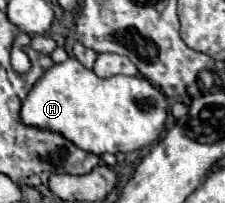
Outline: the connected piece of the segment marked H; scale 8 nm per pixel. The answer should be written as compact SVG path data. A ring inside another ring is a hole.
M68 58L62 64L54 64L44 72L40 80L32 86L26 100L20 108L20 120L24 126L34 126L40 130L50 130L62 134L66 140L76 144L78 148L92 152L96 156L104 152L132 152L152 144L166 122L166 98L164 94L154 88L142 76L112 76L112 78L98 78L92 70L84 68L76 58Z

